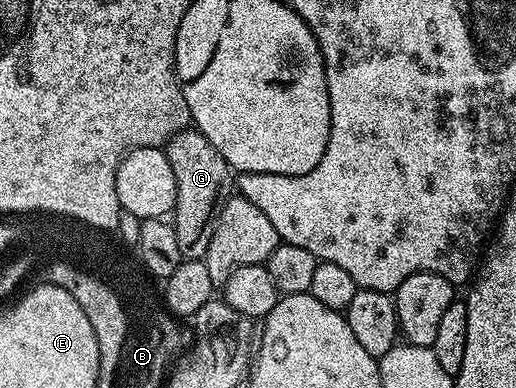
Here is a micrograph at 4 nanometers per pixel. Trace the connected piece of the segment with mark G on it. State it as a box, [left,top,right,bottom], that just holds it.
[163,127,231,261]

